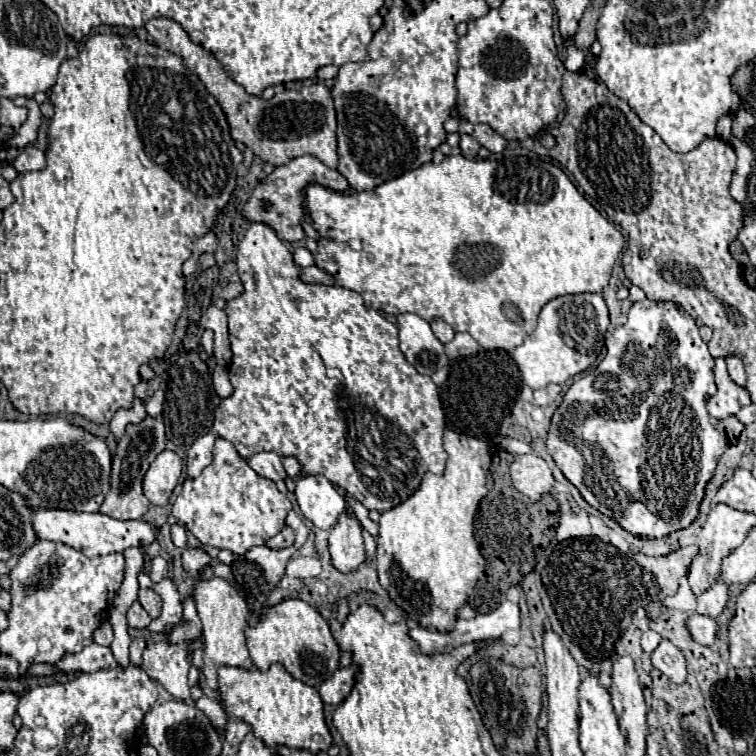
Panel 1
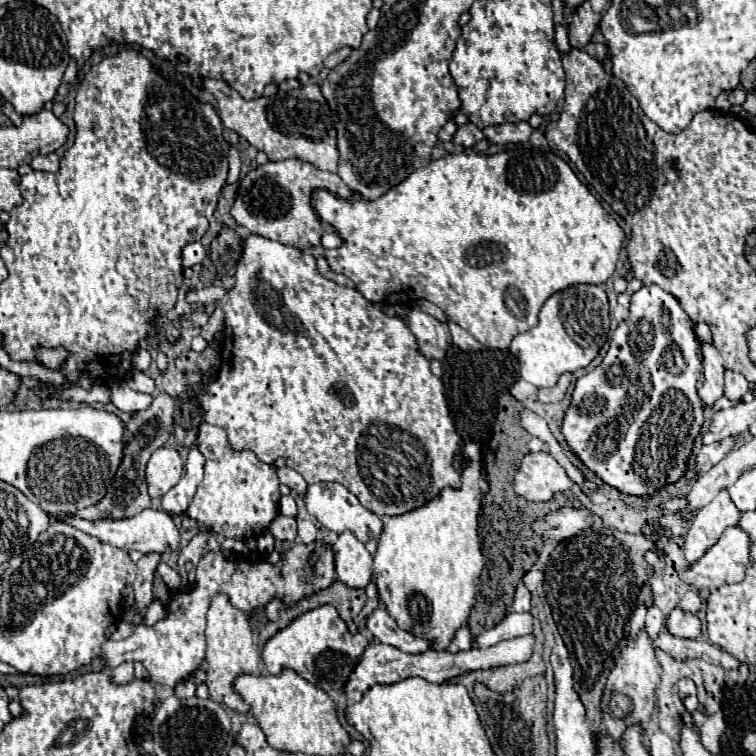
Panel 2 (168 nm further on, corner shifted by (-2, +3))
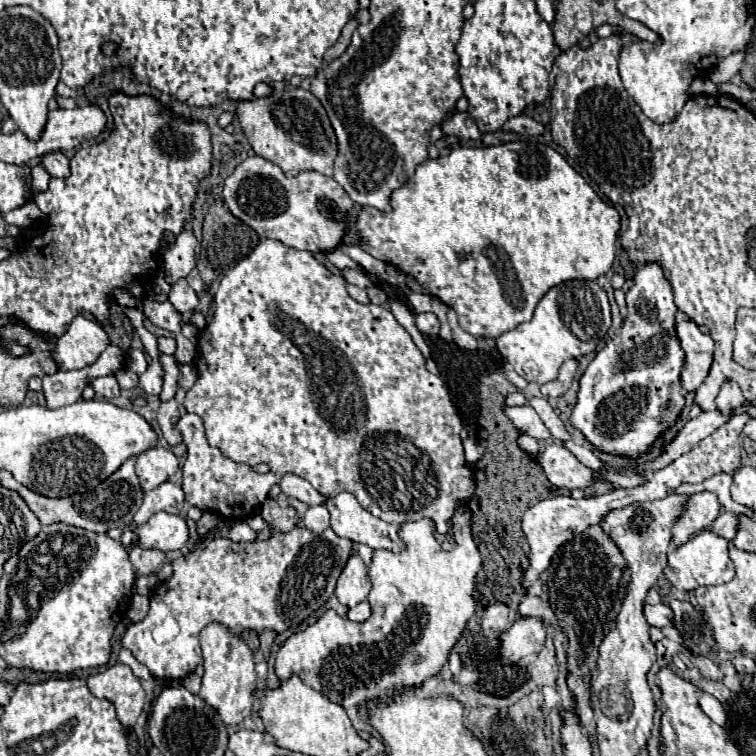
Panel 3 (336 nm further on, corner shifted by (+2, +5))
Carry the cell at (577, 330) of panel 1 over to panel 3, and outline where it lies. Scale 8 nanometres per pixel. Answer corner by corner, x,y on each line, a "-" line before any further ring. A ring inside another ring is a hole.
566,282
550,288
538,302
530,322
518,324
514,330
496,338
500,354
528,382
546,384
558,376
560,366
570,358
592,352
612,324
606,292
596,282

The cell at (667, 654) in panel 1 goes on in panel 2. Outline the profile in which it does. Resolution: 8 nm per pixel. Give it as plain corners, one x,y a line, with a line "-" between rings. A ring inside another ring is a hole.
662,632
654,644
664,650
668,656
672,656
674,660
678,662
684,662
684,660
690,660
690,658
702,658
706,662
712,662
712,664
718,664
726,670
730,668
738,668
740,662
732,656
728,656
722,648
714,646
714,644
708,644
708,642
702,642
702,640
686,640
686,638
676,638
672,636
670,632

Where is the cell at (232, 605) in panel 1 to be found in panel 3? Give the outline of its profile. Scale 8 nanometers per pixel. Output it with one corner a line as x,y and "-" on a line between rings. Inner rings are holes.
210,624
200,634
202,654
204,654
204,676
200,698
212,706
226,726
240,726
246,716
250,716
254,706
254,690
256,690
256,672
254,672
254,656
252,650
244,644
242,638
228,634
226,626

